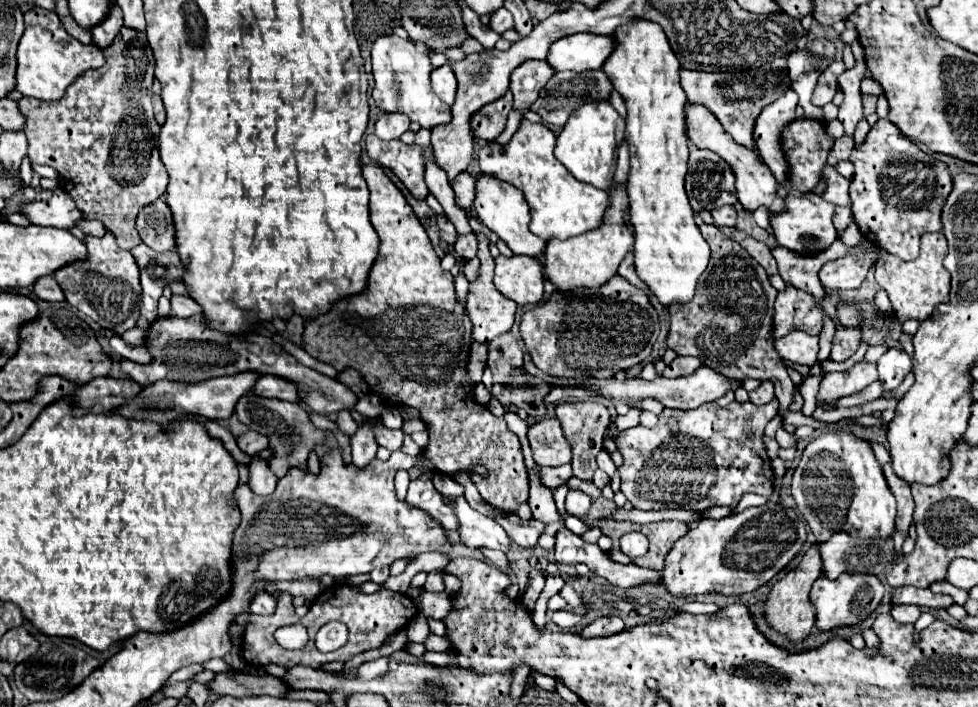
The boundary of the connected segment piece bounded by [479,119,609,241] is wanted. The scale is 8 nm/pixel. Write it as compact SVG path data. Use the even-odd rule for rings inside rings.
M523 119L509 145L503 147L493 141L479 151L479 167L485 175L497 177L525 195L531 213L529 229L545 241L569 239L599 227L603 223L605 209L609 207L609 193L573 179L573 175L557 163L553 147L555 135L545 125Z

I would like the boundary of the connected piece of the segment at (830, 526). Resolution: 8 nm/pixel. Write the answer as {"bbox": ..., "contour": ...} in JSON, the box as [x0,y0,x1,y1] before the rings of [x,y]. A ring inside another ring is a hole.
{"bbox":[791,433,895,543],"contour":[[[823,433],[817,439],[813,439],[805,451],[803,457],[793,473],[793,483],[791,483],[791,493],[795,497],[799,513],[805,517],[809,523],[813,535],[817,537],[819,543],[825,543],[831,535],[845,531],[851,537],[859,539],[889,539],[895,533],[895,499],[889,487],[885,485],[885,477],[881,471],[881,465],[877,463],[869,443],[865,439],[859,439],[851,433]]]}

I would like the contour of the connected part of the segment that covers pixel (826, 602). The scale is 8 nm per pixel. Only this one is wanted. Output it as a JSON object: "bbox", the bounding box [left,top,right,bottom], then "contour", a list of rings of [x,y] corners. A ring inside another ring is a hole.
{"bbox":[809,575,883,631],"contour":[[[841,575],[841,579],[829,581],[829,579],[817,579],[813,583],[809,601],[815,607],[815,625],[819,631],[833,631],[837,627],[853,627],[865,621],[883,599],[883,583],[875,575]]]}

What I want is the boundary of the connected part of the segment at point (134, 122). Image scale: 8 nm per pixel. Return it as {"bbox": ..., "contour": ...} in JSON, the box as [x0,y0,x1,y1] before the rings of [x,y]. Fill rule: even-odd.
{"bbox":[19,27,167,251],"contour":[[[123,27],[117,39],[103,49],[105,65],[79,75],[61,101],[45,103],[33,97],[19,101],[21,113],[25,113],[25,135],[29,139],[31,163],[51,165],[59,173],[59,185],[73,197],[73,201],[85,211],[85,219],[103,221],[105,229],[115,235],[121,249],[131,251],[141,243],[135,229],[139,211],[167,191],[165,167],[159,159],[159,125],[153,117],[151,107],[151,85],[153,85],[153,51],[145,39],[145,33]]]}

